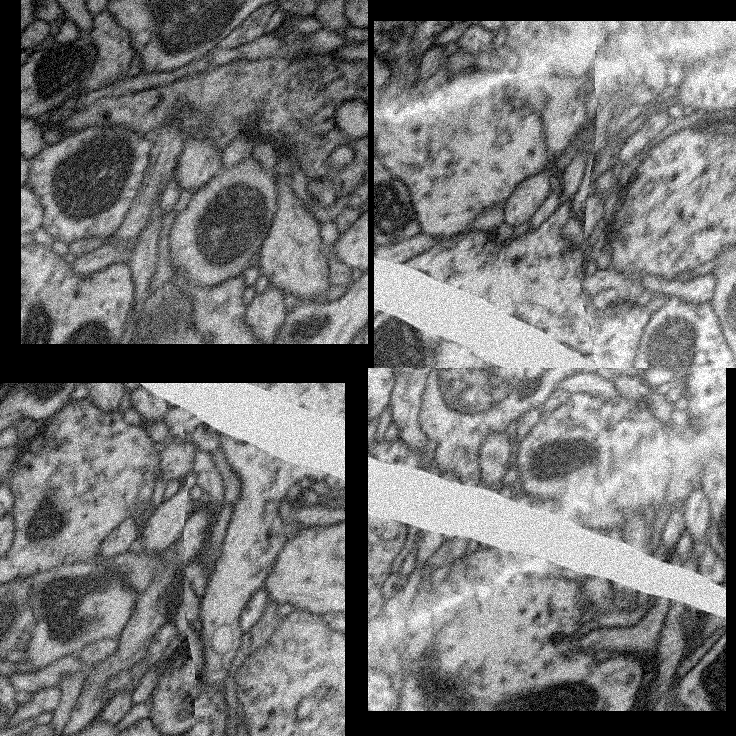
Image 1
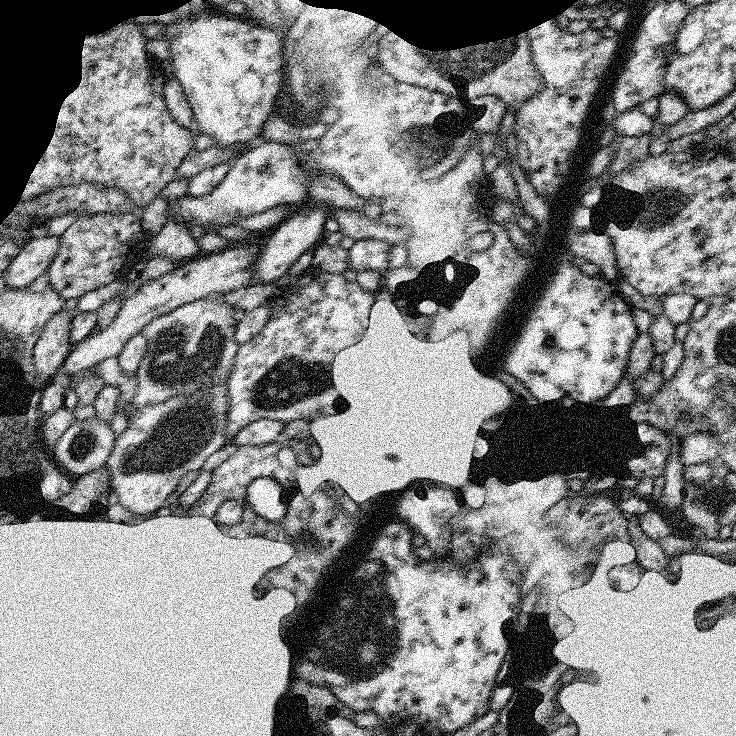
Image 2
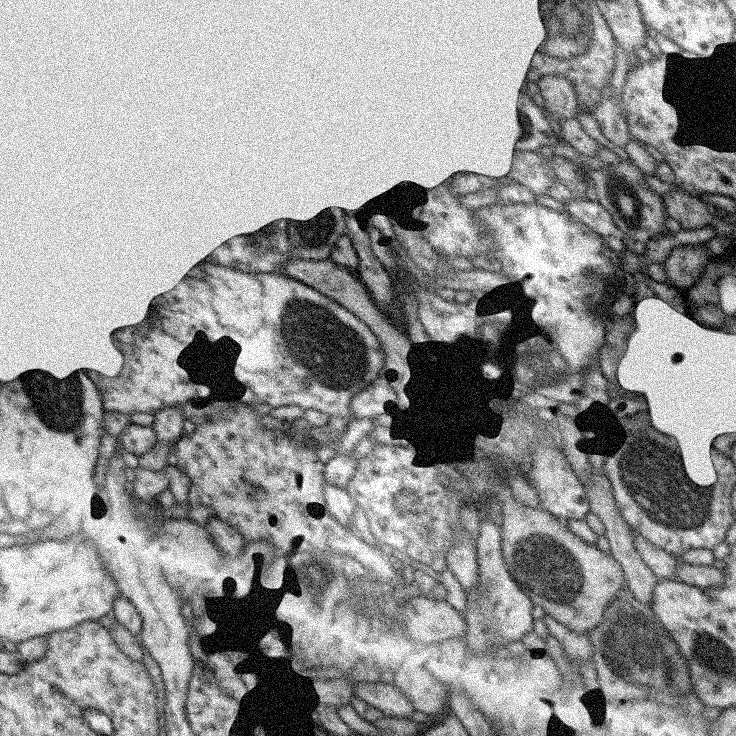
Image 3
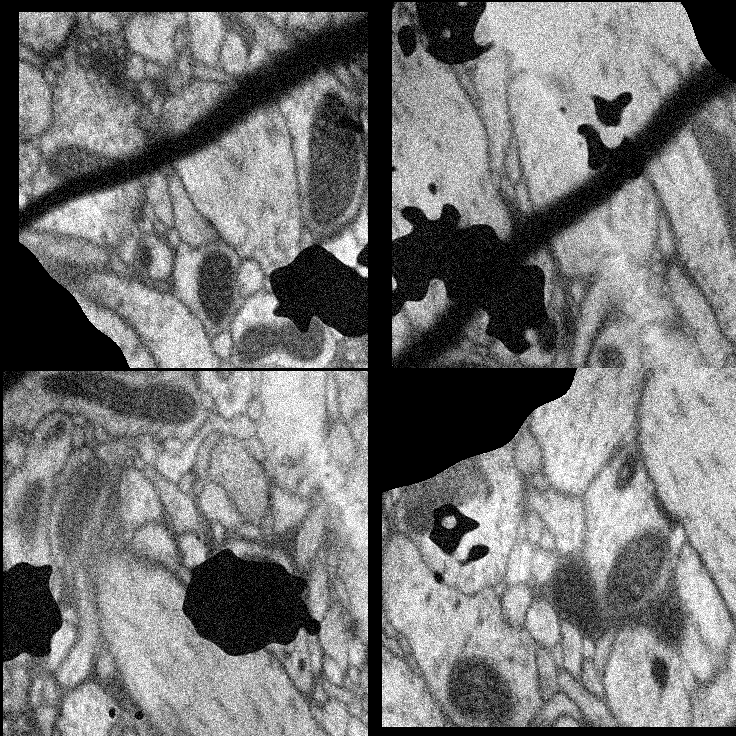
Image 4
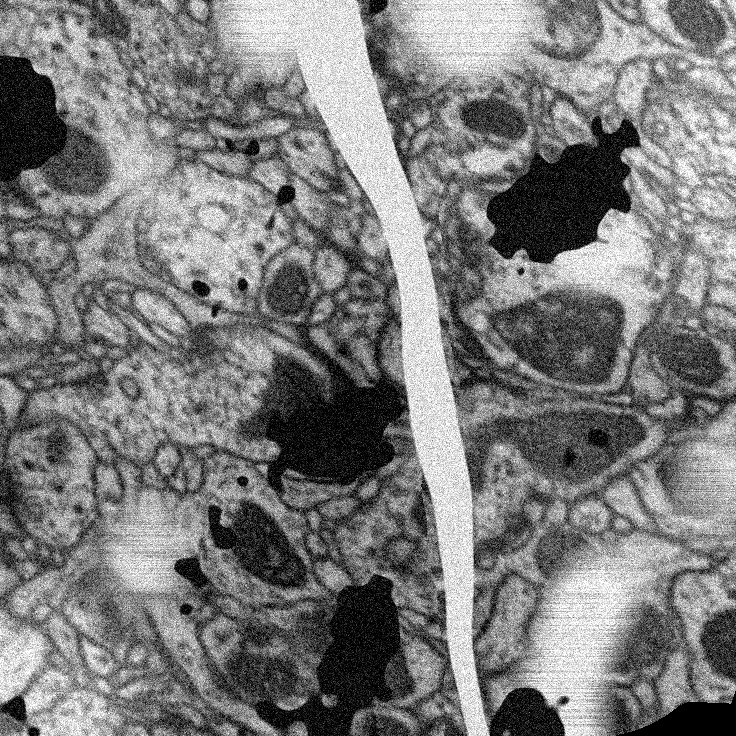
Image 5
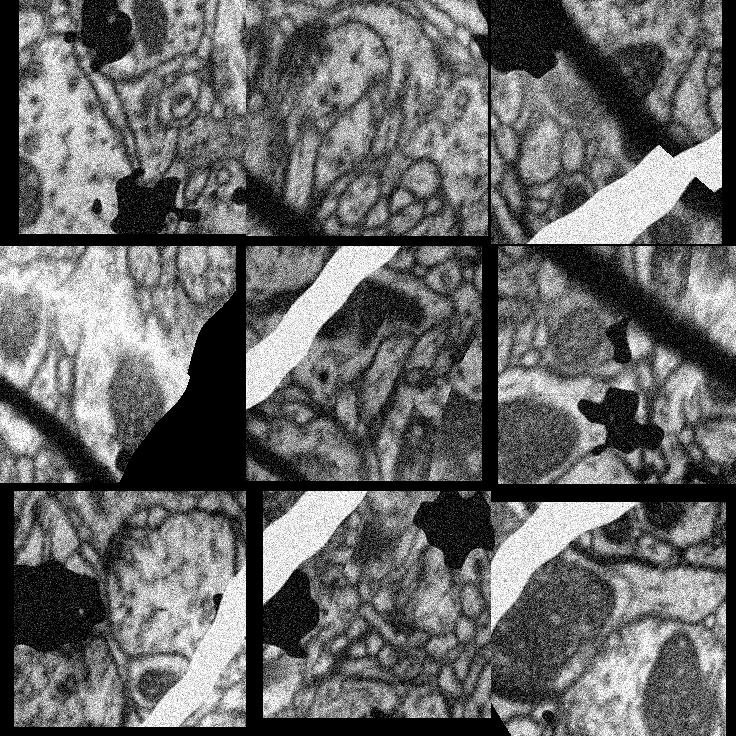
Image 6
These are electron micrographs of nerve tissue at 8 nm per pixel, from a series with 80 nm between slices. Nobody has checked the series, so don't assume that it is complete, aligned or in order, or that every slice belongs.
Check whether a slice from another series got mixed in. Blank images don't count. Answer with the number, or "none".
4

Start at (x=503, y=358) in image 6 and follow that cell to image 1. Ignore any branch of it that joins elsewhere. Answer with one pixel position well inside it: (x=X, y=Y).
(x=266, y=313)

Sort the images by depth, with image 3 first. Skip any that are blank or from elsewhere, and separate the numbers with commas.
3, 1, 2, 5, 6

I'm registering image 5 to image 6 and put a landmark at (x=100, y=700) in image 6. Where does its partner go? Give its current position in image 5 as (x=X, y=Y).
(x=265, y=353)

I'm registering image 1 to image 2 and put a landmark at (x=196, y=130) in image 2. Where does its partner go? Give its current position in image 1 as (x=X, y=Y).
(x=302, y=609)

